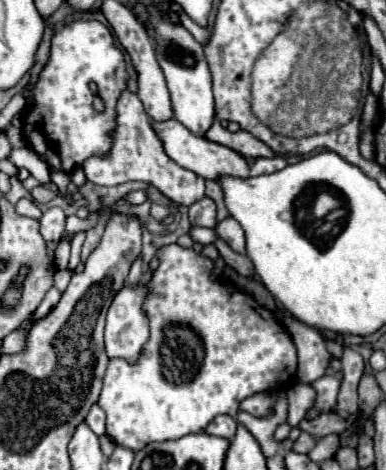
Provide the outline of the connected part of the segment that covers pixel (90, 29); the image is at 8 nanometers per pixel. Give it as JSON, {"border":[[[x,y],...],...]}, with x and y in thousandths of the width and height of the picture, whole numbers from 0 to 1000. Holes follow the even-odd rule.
{"border":[[[189,45],[158,57],[127,100],[127,130],[117,134],[111,151],[96,164],[91,181],[70,181],[60,189],[60,206],[85,206],[80,228],[65,236],[60,249],[60,291],[75,300],[75,313],[127,351],[137,364],[184,368],[199,355],[215,355],[220,338],[241,330],[282,330],[293,309],[293,270],[303,249],[303,211],[313,194],[329,189],[329,151],[324,151],[324,121],[319,109],[298,96],[293,74],[262,45]],[[236,177],[251,181],[251,198],[272,215],[272,236],[251,240],[241,232],[241,198]]]}

